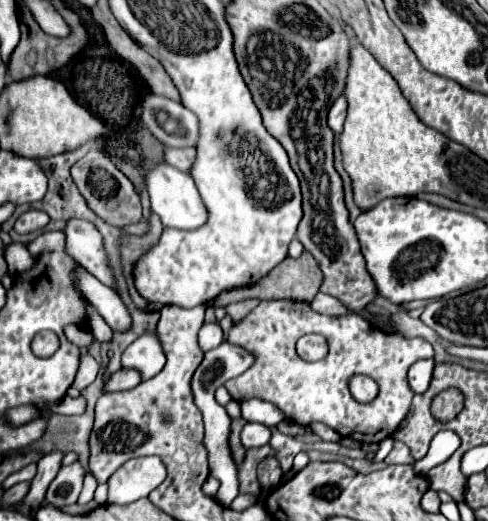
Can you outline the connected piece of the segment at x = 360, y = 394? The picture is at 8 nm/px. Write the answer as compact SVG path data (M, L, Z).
M352 377L352 395L360 403L374 401L376 393L378 393L378 385L372 379L368 379L368 377Z

